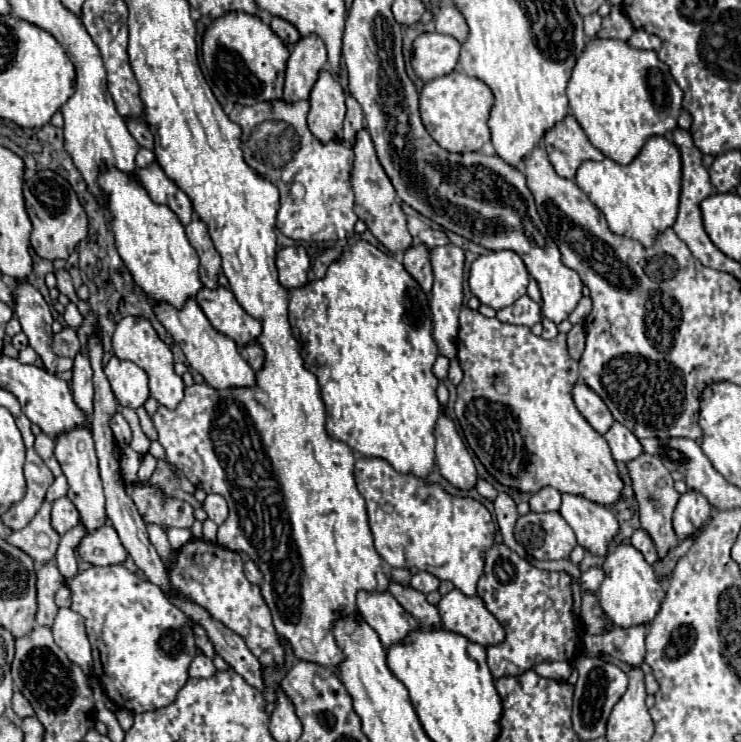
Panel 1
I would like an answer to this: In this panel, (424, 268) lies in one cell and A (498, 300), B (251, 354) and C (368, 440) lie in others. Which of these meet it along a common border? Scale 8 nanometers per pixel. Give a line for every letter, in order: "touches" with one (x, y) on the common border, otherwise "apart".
A: apart
B: apart
C: touches (412, 276)

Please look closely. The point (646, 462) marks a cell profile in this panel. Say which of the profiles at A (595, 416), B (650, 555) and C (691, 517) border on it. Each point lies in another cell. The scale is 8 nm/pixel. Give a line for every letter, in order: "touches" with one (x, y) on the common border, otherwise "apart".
A: apart
B: touches (652, 540)
C: touches (672, 518)

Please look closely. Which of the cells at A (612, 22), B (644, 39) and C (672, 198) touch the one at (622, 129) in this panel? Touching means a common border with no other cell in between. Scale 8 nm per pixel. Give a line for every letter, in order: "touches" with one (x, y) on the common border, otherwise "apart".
A: touches (611, 36)
B: touches (640, 48)
C: touches (637, 153)

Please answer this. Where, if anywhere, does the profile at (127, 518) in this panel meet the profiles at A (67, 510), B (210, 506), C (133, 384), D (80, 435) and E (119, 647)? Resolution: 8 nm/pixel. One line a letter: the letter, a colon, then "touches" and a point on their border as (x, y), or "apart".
A: apart
B: apart
C: touches (110, 387)
D: touches (99, 474)
E: touches (152, 582)

